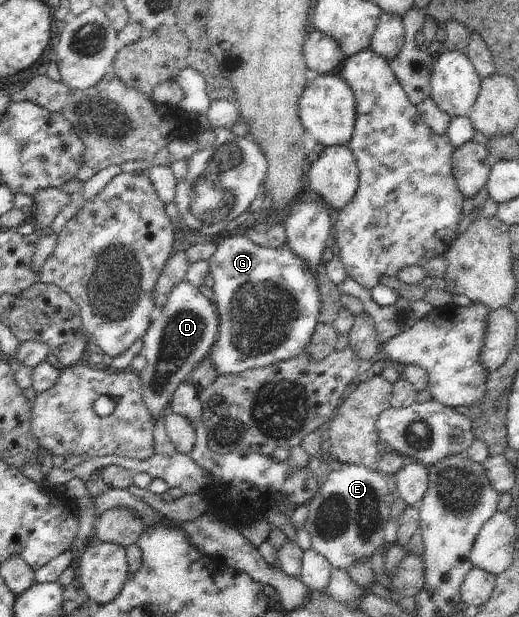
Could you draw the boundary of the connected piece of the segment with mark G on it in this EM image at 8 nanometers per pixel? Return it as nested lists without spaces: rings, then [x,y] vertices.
[[[246,236],[217,238],[216,243],[216,252],[208,265],[213,278],[213,303],[219,316],[219,334],[207,358],[214,364],[218,376],[266,368],[302,354],[312,340],[322,308],[317,274],[312,274],[306,260],[287,244],[282,248],[269,248],[254,244]]]

